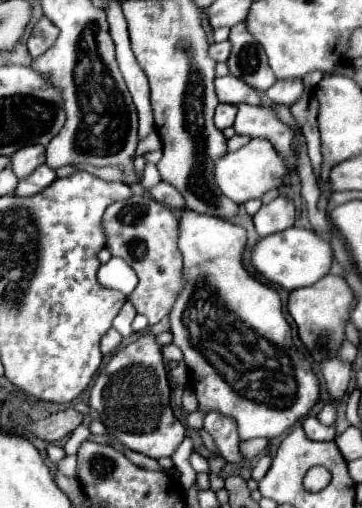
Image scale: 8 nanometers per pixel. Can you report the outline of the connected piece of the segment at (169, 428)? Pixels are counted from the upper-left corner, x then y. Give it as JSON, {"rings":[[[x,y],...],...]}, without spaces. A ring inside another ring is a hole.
{"rings":[[[144,334],[114,352],[90,388],[90,408],[100,412],[108,432],[130,450],[150,458],[172,456],[186,436],[186,428],[176,420],[168,400],[170,384],[166,364],[154,334]]]}

